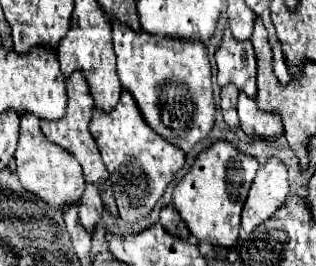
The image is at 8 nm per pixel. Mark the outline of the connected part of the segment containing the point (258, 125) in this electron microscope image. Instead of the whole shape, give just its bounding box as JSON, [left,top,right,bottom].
[238,92,282,138]

